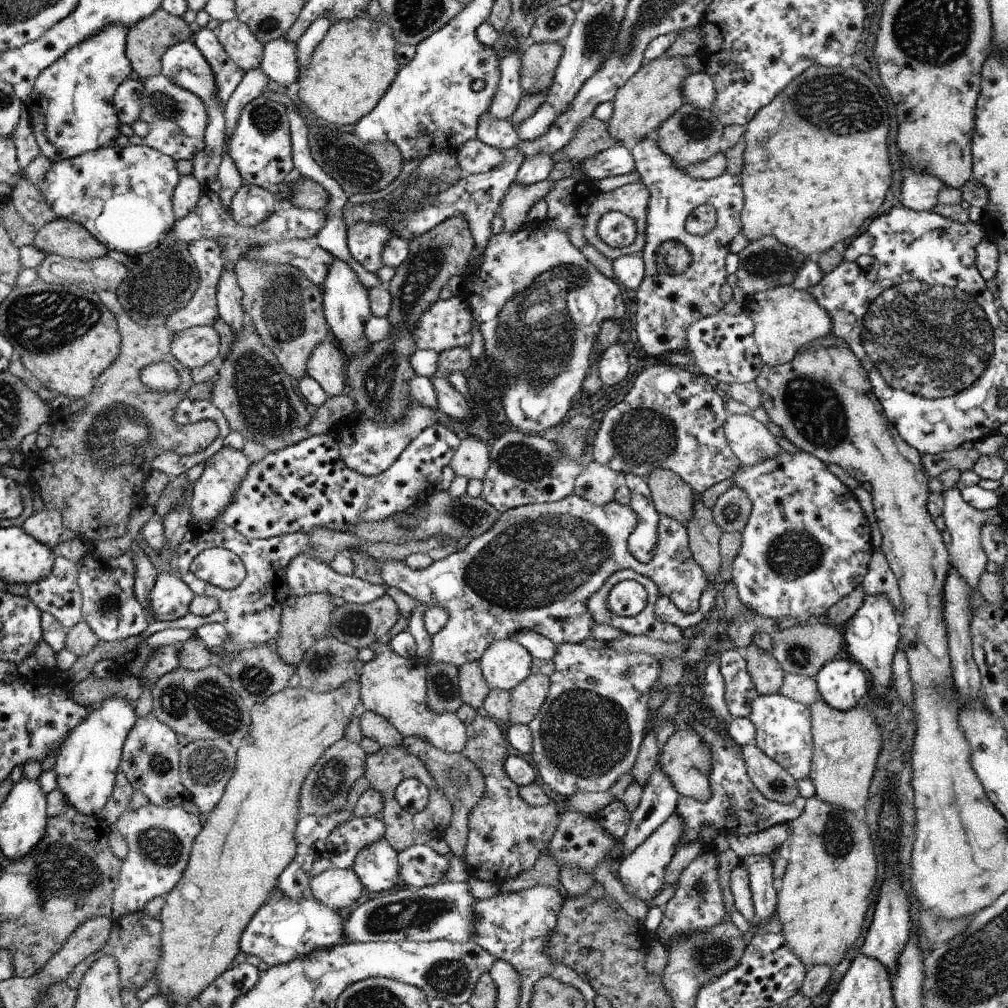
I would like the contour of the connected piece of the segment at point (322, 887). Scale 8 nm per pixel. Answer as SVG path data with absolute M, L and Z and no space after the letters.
M332 868L312 878L308 891L320 904L341 912L351 911L363 901L363 882L352 868Z

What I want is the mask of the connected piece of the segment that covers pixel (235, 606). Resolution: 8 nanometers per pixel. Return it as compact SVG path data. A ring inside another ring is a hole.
M224 522L191 524L184 534L182 543L178 546L174 566L178 568L181 580L191 586L195 595L208 596L218 600L218 610L226 614L224 628L226 628L226 642L221 650L216 650L218 658L214 663L219 663L228 655L236 658L245 648L266 644L270 639L280 636L280 624L282 623L284 604L290 592L288 592L287 572L288 564L300 554L308 554L310 558L318 561L318 556L310 544L310 538L304 533L292 533L284 536L274 536L266 539L248 539L230 528ZM211 547L223 547L229 549L243 561L246 578L239 587L234 589L222 589L206 583L190 572L190 564L193 559L205 549Z

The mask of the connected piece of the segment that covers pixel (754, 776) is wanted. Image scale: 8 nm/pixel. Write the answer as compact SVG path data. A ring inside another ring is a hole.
M754 742L743 746L741 750L748 778L764 798L778 804L792 804L798 800L800 792L797 781L780 764L768 758Z

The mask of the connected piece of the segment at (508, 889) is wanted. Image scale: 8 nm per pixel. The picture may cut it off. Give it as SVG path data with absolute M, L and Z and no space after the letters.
M546 851L538 858L538 862L534 864L531 871L525 871L519 876L509 877L500 882L500 891L502 894L512 894L512 892L534 888L534 886L560 887L559 870L558 864Z

